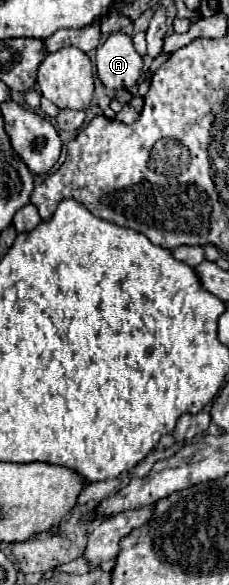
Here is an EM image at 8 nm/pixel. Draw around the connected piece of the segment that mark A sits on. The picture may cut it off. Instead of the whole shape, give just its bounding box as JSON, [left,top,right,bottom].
[96,33,142,89]

